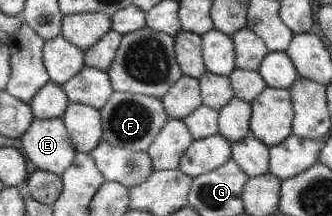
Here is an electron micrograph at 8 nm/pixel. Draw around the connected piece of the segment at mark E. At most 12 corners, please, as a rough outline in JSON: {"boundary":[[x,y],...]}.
{"boundary":[[63,117],[35,118],[20,139],[36,169],[60,176],[79,152]]}

